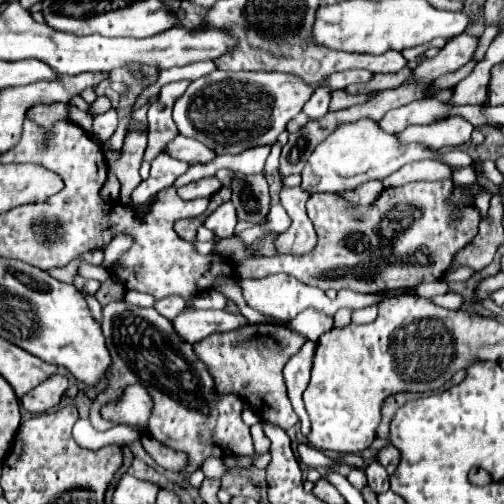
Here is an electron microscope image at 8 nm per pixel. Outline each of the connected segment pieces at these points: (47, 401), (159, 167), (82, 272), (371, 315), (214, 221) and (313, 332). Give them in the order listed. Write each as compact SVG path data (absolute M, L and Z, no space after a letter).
M53 374L49 376L47 380L43 380L37 388L33 388L31 392L27 392L23 398L21 398L21 404L25 410L37 414L37 412L45 412L53 406L59 404L59 400L63 398L65 390L67 390L69 382L65 376L61 374Z
M167 152L157 154L151 160L151 174L147 180L143 180L135 190L133 190L133 204L145 204L149 200L149 196L157 194L159 190L171 186L181 174L185 174L191 166L187 162L175 160L173 156L169 156Z
M82 262L80 264L78 274L86 279L99 280L101 283L110 277L109 272L101 266L93 266L87 262Z
M367 306L367 308L355 310L351 322L355 322L355 324L367 324L367 322L373 322L375 318L377 318L377 306Z
M223 202L215 212L211 212L205 220L205 226L215 232L217 238L227 238L233 236L237 224L237 216L235 216L235 208L231 202Z
M307 308L301 314L295 316L295 320L289 322L289 326L301 334L305 334L309 340L317 342L317 338L333 328L333 316L327 316L325 312L317 308Z

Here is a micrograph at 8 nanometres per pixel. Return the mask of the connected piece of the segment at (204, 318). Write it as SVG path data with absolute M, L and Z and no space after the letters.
M205 310L205 312L183 312L173 320L173 328L183 342L195 344L219 330L235 330L245 326L247 320L239 316L231 316L225 310Z

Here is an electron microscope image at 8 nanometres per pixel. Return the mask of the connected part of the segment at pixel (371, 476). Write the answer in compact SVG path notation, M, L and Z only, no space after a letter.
M371 464L371 466L367 466L365 474L367 474L369 488L371 488L375 494L383 494L383 492L389 490L389 474L387 474L387 470L385 470L381 464Z

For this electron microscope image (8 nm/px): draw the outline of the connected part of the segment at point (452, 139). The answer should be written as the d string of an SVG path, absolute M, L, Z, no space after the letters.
M453 116L443 122L435 122L429 126L407 126L397 138L403 144L425 144L431 150L439 150L443 146L459 146L471 138L473 126L463 116Z

